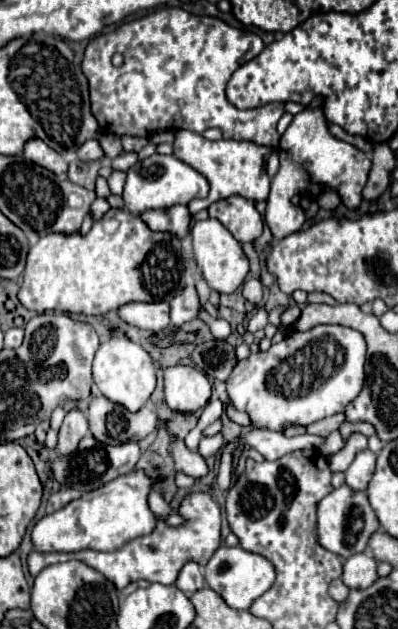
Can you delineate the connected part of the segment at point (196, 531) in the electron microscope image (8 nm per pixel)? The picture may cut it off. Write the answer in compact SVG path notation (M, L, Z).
M190 493L180 507L180 515L186 519L186 523L182 527L170 527L162 519L158 519L158 525L150 535L138 537L110 553L92 551L92 549L82 549L76 553L32 551L28 555L28 571L32 577L36 577L46 565L78 559L78 561L84 561L86 565L94 567L96 571L100 571L106 579L110 579L118 587L118 591L138 579L146 579L150 583L172 585L186 561L196 561L200 565L206 565L208 559L212 557L212 553L220 547L220 507L208 493Z

